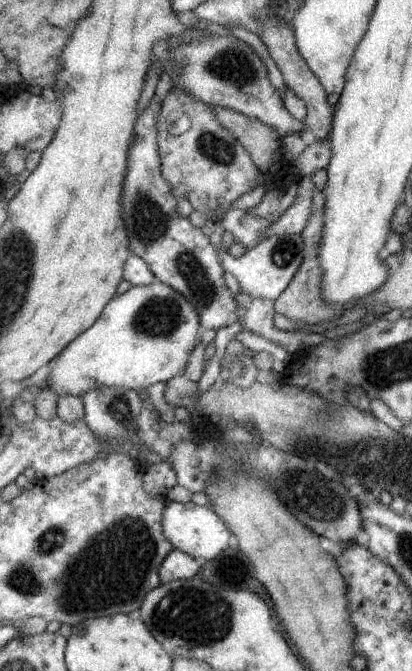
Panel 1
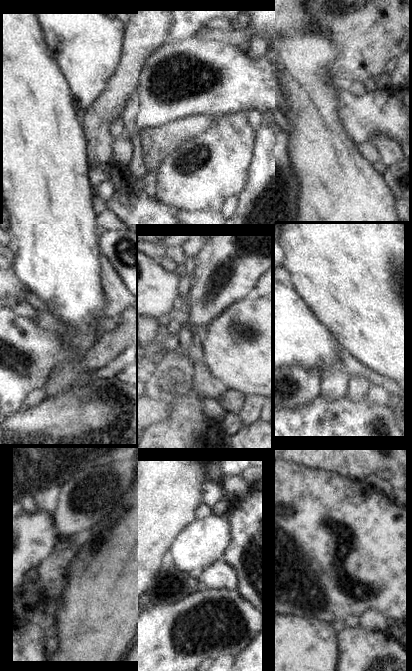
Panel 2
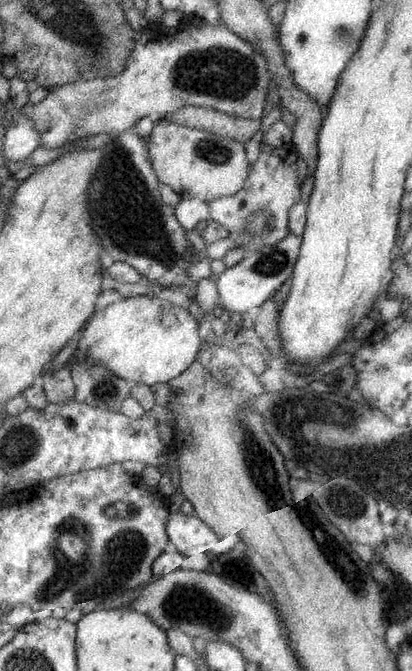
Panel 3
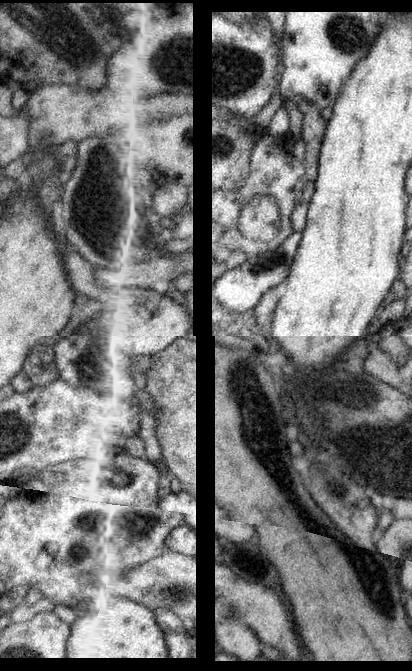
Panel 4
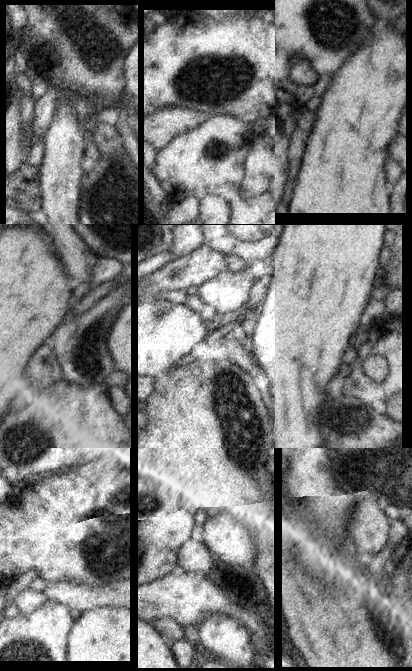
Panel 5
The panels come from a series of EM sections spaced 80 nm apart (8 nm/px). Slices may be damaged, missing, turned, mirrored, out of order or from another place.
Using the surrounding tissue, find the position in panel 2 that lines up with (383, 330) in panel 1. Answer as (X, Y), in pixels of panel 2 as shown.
(26, 326)

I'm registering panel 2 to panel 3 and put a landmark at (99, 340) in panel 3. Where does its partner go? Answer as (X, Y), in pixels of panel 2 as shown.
(294, 324)

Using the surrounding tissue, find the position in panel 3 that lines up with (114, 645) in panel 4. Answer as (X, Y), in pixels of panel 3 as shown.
(121, 660)

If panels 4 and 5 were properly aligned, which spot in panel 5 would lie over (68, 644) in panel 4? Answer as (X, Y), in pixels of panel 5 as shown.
(72, 637)

